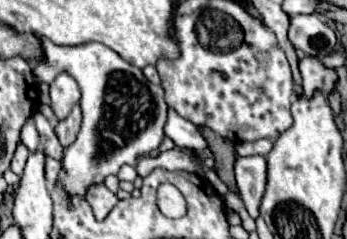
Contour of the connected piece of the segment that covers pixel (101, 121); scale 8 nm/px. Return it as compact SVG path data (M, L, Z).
M38 36L46 60L34 66L34 76L50 84L54 76L68 72L82 92L82 128L72 146L64 148L62 184L70 194L86 194L90 184L104 182L108 174L116 174L122 164L136 166L136 158L156 150L164 138L166 102L162 86L146 80L140 68L124 62L114 50L104 44L88 42L80 46L58 46L44 36Z

